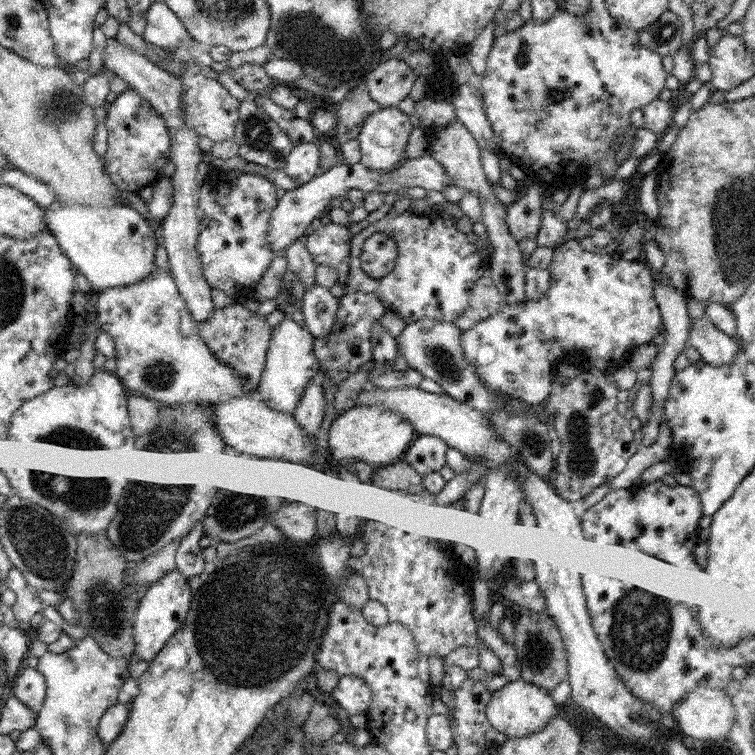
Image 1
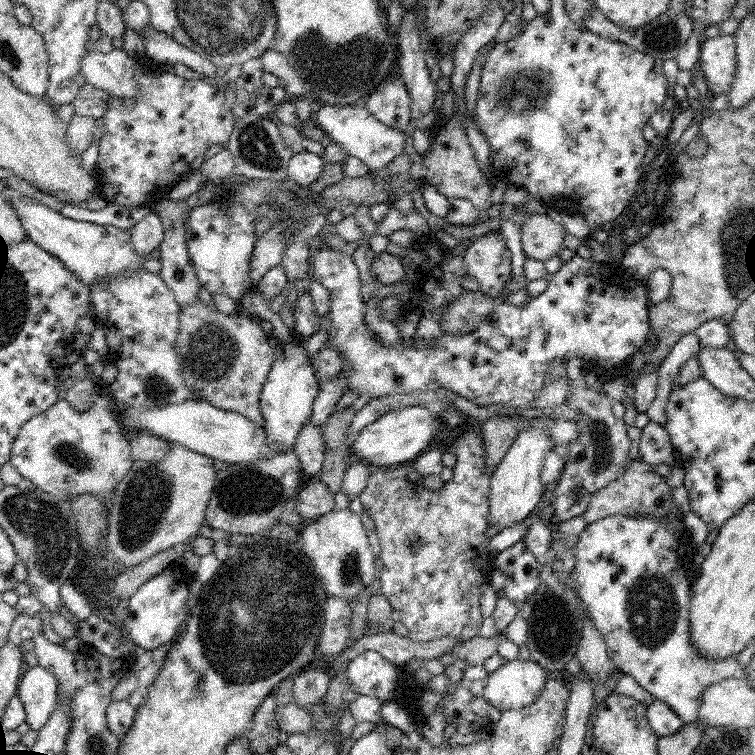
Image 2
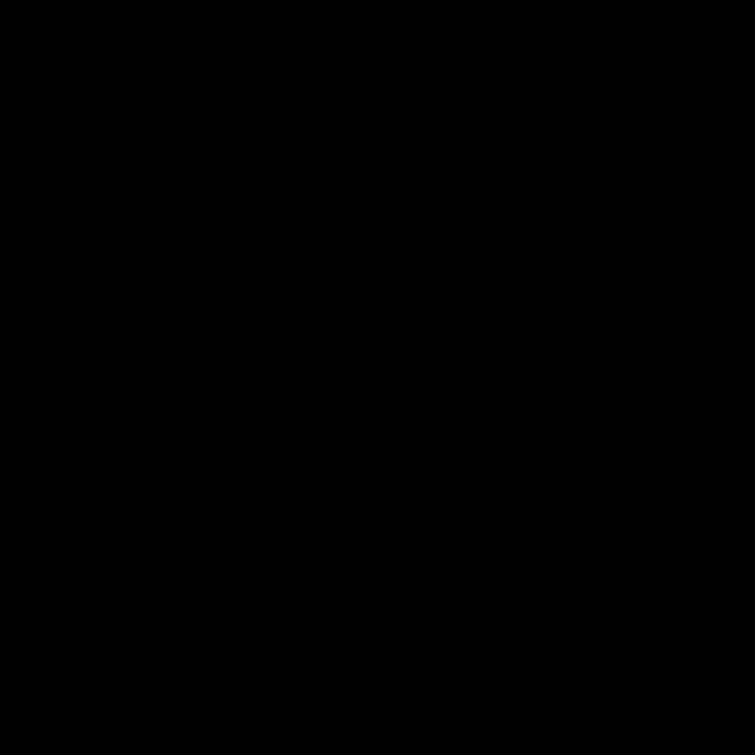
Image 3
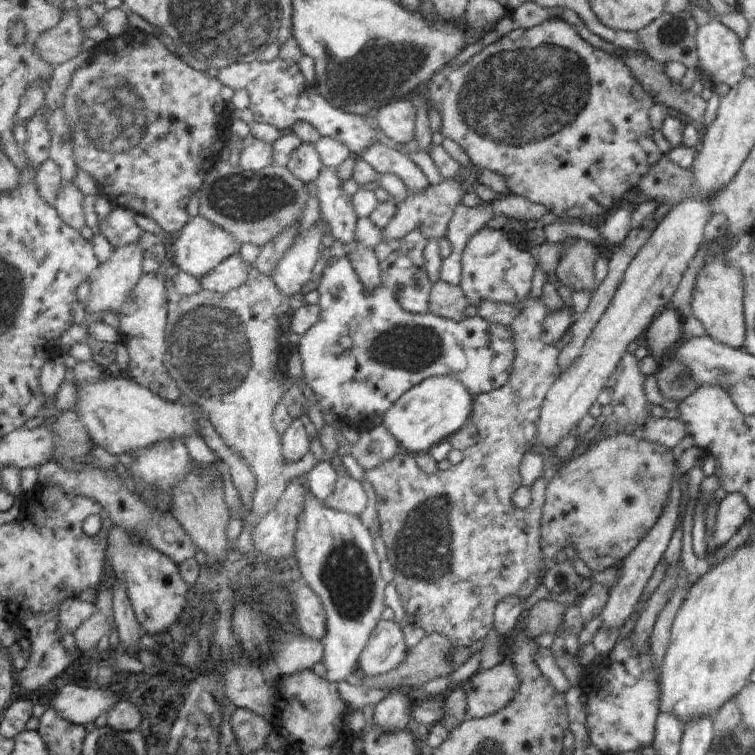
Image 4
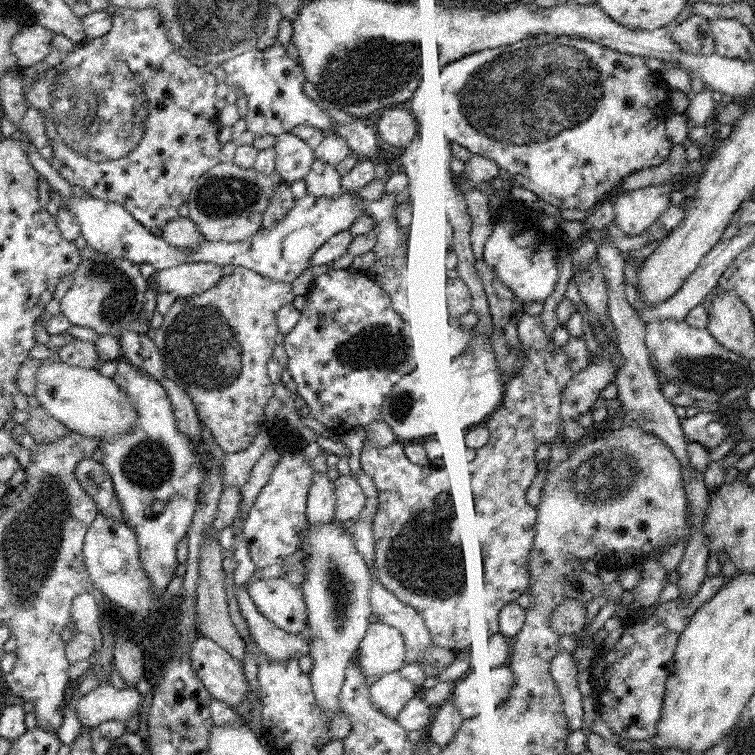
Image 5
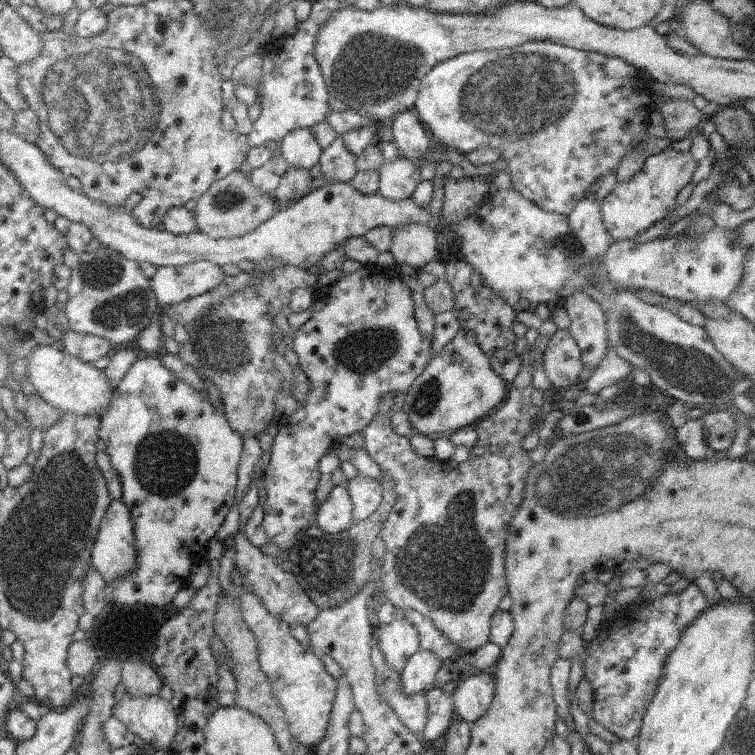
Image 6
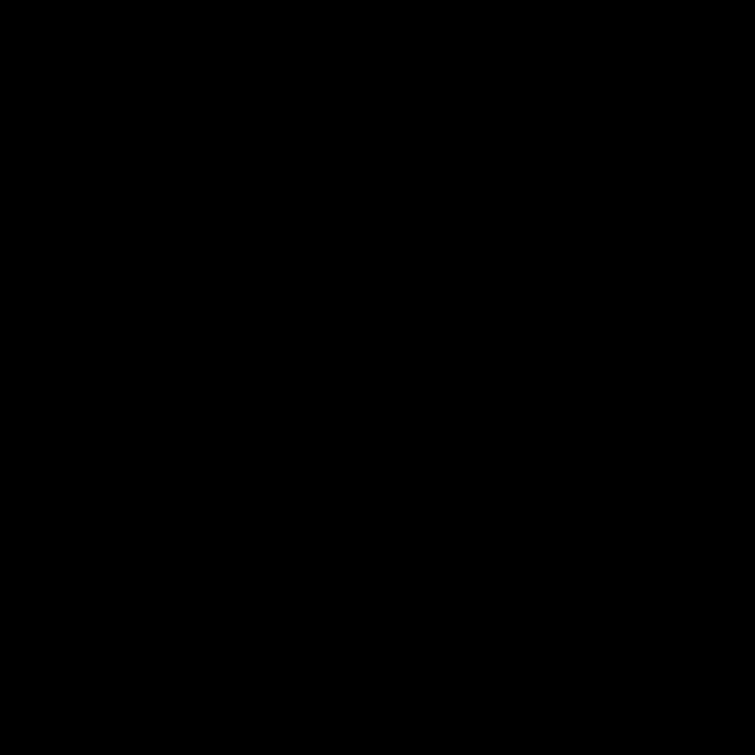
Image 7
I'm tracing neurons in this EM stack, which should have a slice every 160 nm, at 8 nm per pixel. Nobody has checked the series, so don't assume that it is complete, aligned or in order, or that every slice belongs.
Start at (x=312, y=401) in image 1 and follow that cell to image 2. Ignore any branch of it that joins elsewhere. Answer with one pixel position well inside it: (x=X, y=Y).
(x=310, y=446)

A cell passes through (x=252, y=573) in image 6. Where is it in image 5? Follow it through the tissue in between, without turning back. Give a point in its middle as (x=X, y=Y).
(x=281, y=602)

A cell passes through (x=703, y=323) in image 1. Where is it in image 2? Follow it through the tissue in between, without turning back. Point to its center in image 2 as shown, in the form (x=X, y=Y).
(x=720, y=368)

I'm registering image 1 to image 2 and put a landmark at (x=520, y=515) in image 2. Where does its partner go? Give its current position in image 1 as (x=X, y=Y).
(x=522, y=503)

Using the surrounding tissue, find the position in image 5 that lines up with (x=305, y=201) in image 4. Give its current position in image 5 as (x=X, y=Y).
(x=293, y=202)

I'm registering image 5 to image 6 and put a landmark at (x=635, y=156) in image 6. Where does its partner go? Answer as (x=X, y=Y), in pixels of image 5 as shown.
(x=649, y=155)

